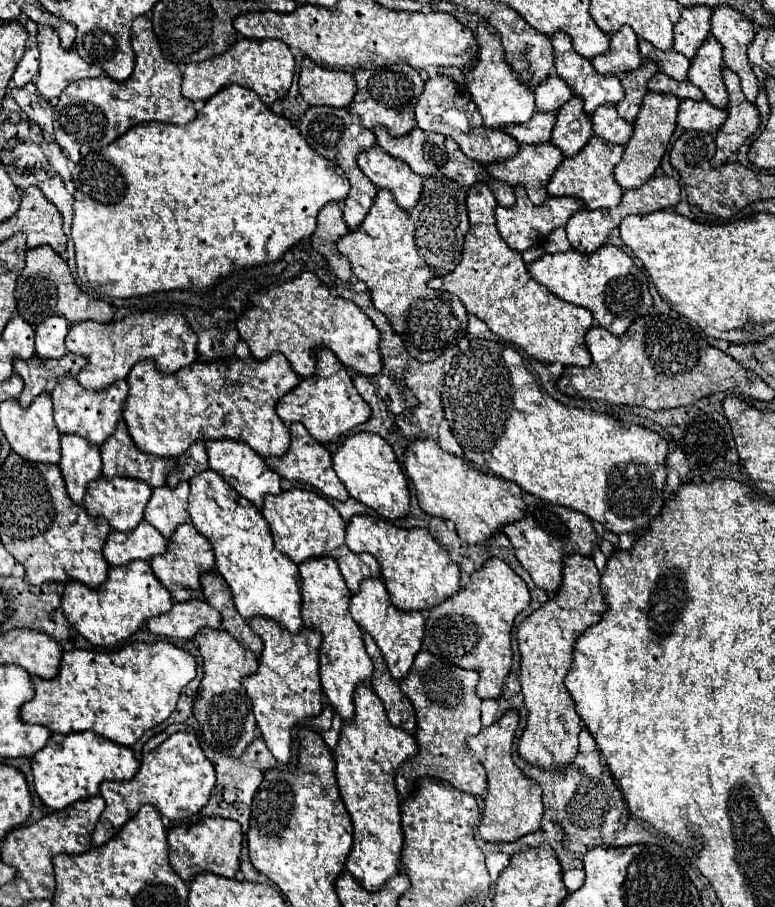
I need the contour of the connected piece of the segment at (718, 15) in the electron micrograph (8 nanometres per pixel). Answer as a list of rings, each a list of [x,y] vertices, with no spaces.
[[[718,6],[712,12],[712,34],[724,48],[724,64],[740,76],[742,92],[756,104],[758,80],[748,62],[748,46],[756,36],[754,24],[730,6]]]

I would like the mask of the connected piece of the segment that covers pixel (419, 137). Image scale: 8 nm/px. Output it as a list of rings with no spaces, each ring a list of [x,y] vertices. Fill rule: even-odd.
[[[380,126],[374,130],[374,134],[380,148],[384,148],[390,156],[406,162],[422,178],[436,176],[446,164],[448,154],[444,150],[442,134],[428,134],[416,128],[408,136],[392,138],[386,128]]]

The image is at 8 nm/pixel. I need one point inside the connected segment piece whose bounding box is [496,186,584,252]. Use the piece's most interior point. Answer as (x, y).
(523, 225)

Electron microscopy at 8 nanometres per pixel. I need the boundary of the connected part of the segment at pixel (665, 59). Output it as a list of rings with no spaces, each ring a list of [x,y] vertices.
[[[642,40],[640,42],[640,52],[646,60],[652,60],[658,64],[658,68],[662,72],[666,72],[670,78],[674,80],[686,80],[686,72],[690,68],[690,60],[686,60],[682,54],[678,54],[676,50],[670,52],[660,52],[656,50],[650,42]]]

